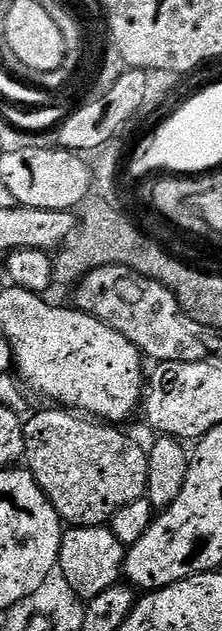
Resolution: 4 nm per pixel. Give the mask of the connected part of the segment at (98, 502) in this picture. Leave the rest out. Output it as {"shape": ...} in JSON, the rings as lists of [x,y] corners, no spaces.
{"shape":[[[50,406],[47,412],[38,412],[31,420],[27,419],[25,423],[23,423],[22,433],[24,434],[24,446],[26,447],[24,460],[28,465],[28,471],[34,475],[36,482],[42,487],[42,493],[52,502],[52,506],[67,525],[76,528],[100,528],[109,525],[111,518],[120,510],[124,510],[124,506],[128,506],[128,502],[136,502],[147,495],[149,476],[147,449],[145,447],[142,449],[132,437],[125,436],[118,428],[121,427],[111,426],[109,423],[99,422],[97,419],[87,418],[82,414],[75,414],[73,411],[67,410],[61,406]]]}

